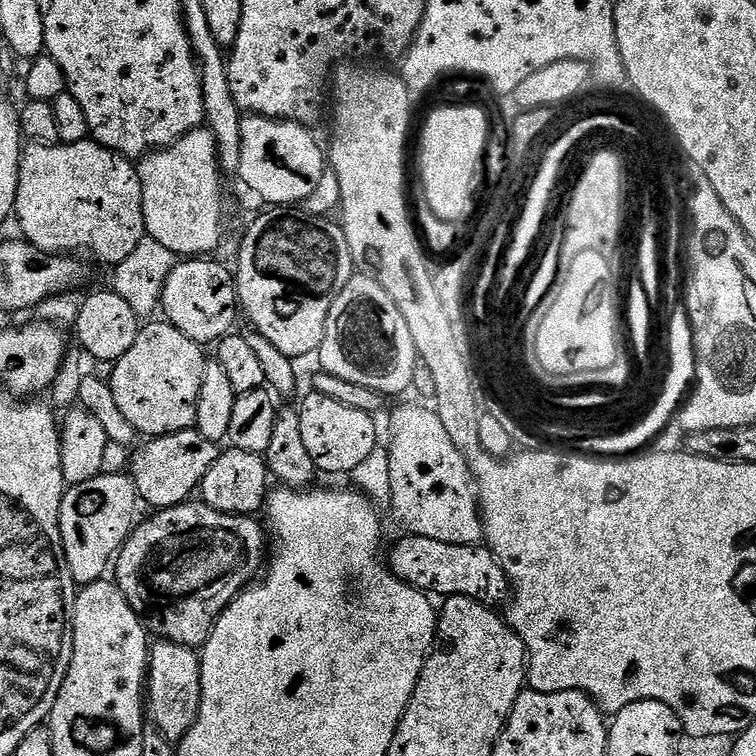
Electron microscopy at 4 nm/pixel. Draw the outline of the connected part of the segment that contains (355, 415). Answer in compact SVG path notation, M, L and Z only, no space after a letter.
M309 391L307 395L308 397L298 404L298 411L302 422L302 443L306 445L310 458L314 458L321 473L350 474L378 448L376 424L372 421L375 419L369 413L342 406L342 402L334 402L317 392Z

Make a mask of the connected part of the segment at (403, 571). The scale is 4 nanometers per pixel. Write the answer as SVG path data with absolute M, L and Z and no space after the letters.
M409 534L404 538L405 540L400 540L393 546L389 556L387 553L386 563L389 570L411 588L433 597L440 596L439 598L471 596L478 603L489 606L500 606L500 603L503 605L509 599L508 575L502 570L491 548L475 544L447 545L437 539Z

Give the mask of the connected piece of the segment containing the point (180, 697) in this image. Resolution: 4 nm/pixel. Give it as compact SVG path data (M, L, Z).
M157 639L148 654L146 677L146 712L155 731L167 740L179 742L194 726L202 702L202 674L197 649L187 648L169 640Z

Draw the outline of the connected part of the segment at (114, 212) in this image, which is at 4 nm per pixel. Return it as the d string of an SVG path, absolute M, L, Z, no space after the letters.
M91 138L73 144L29 143L20 158L14 220L20 223L19 235L38 250L53 254L85 252L109 266L121 264L130 258L130 254L134 254L134 250L138 250L138 242L146 238L137 165L129 157L119 156Z

